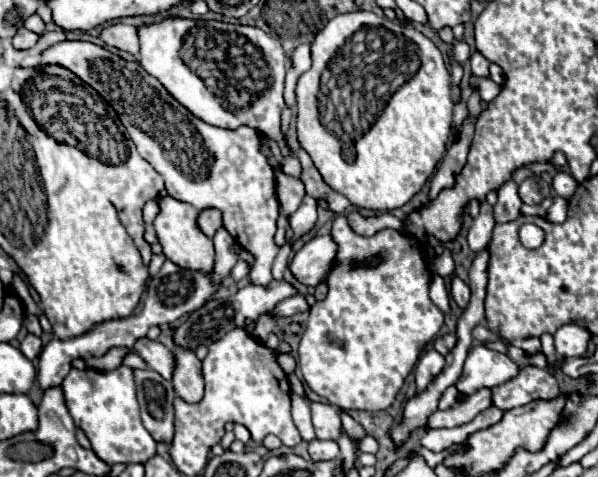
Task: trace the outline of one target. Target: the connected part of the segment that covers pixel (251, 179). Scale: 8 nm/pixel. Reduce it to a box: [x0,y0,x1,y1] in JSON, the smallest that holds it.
[42,41,280,285]

